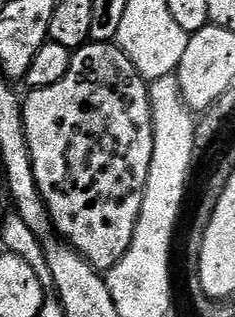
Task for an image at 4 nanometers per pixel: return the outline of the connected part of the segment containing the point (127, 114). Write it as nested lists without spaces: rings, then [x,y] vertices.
[[[88,42],[82,48],[76,48],[71,54],[71,65],[61,78],[61,82],[53,82],[53,86],[30,89],[23,100],[23,121],[25,122],[25,138],[29,144],[29,154],[33,164],[33,178],[37,180],[37,190],[45,202],[45,206],[51,215],[51,221],[55,223],[55,231],[72,244],[79,253],[97,270],[111,269],[119,262],[133,241],[134,227],[137,226],[138,214],[141,212],[141,202],[145,195],[146,178],[149,175],[150,156],[153,154],[153,122],[150,112],[150,94],[148,81],[137,74],[133,62],[125,58],[125,54],[119,49],[118,44],[97,44]]]

